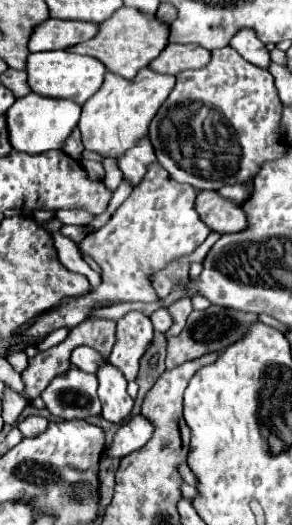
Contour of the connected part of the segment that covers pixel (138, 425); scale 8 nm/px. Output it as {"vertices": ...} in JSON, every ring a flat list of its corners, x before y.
{"vertices":[[142,413,132,415,128,421,124,421,124,425,120,425,108,453,112,457,126,457,134,449,140,449,152,437,152,433,152,423]]}

